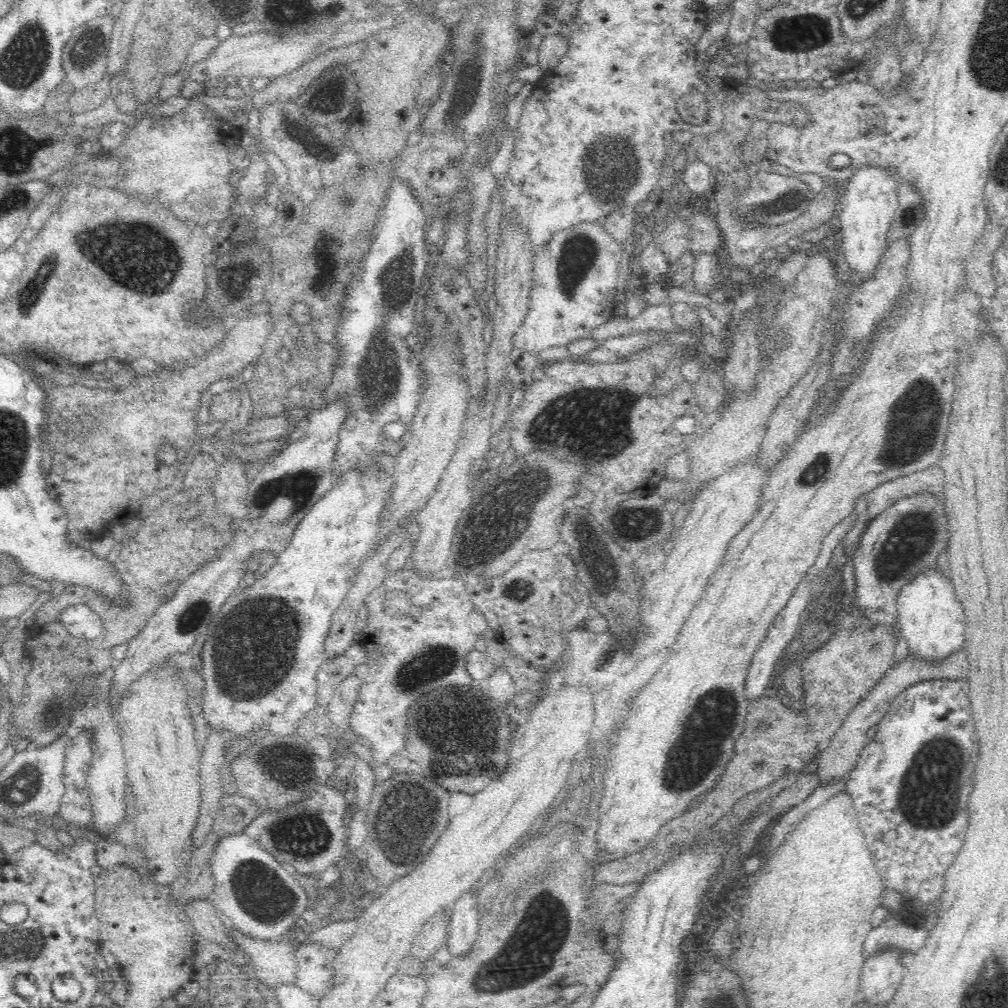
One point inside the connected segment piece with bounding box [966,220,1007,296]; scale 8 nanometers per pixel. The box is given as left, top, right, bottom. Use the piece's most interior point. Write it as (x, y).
(979, 266)

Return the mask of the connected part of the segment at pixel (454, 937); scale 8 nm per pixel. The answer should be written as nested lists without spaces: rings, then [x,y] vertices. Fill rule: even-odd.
[[[464,894],[452,914],[452,928],[448,938],[448,950],[452,956],[466,956],[478,938],[478,898]]]

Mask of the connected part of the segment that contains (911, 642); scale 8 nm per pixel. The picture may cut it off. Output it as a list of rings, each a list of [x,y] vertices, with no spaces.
[[[938,564],[901,588],[892,610],[895,611],[901,635],[904,636],[910,652],[916,657],[942,661],[963,648],[966,615],[954,591],[951,577],[946,577]]]

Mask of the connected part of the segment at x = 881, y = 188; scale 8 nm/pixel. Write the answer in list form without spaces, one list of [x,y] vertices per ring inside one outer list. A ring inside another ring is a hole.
[[[864,166],[847,180],[841,198],[837,202],[837,213],[841,222],[840,250],[854,272],[856,280],[871,277],[878,268],[882,255],[889,247],[887,241],[891,220],[898,208],[898,180],[880,166]]]

